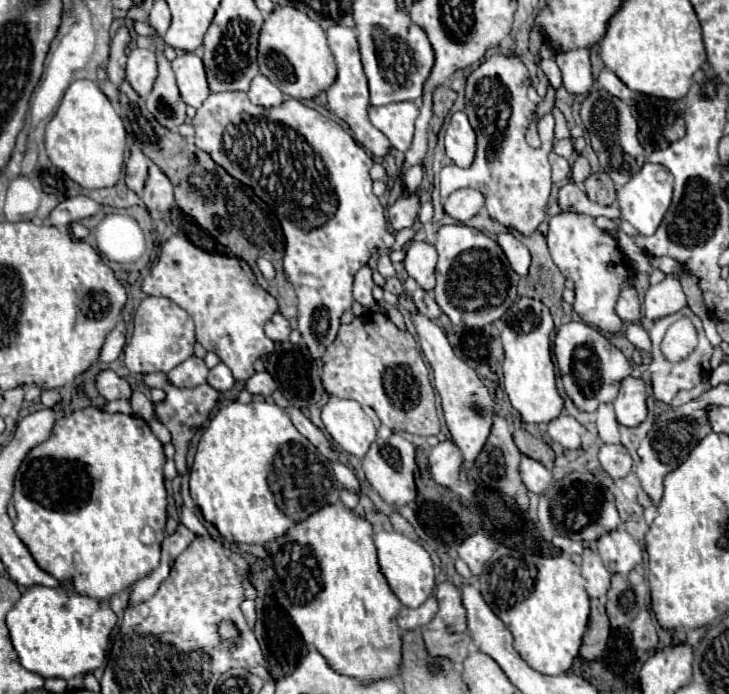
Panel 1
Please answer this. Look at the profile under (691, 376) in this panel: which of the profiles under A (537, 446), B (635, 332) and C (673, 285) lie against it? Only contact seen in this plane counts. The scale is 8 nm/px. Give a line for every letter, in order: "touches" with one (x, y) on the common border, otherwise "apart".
A: apart
B: touches (650, 340)
C: touches (668, 315)

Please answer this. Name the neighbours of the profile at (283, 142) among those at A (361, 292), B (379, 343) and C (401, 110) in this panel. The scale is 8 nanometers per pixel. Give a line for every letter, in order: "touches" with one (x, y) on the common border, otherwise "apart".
A: touches (353, 280)
B: touches (330, 343)
C: apart

